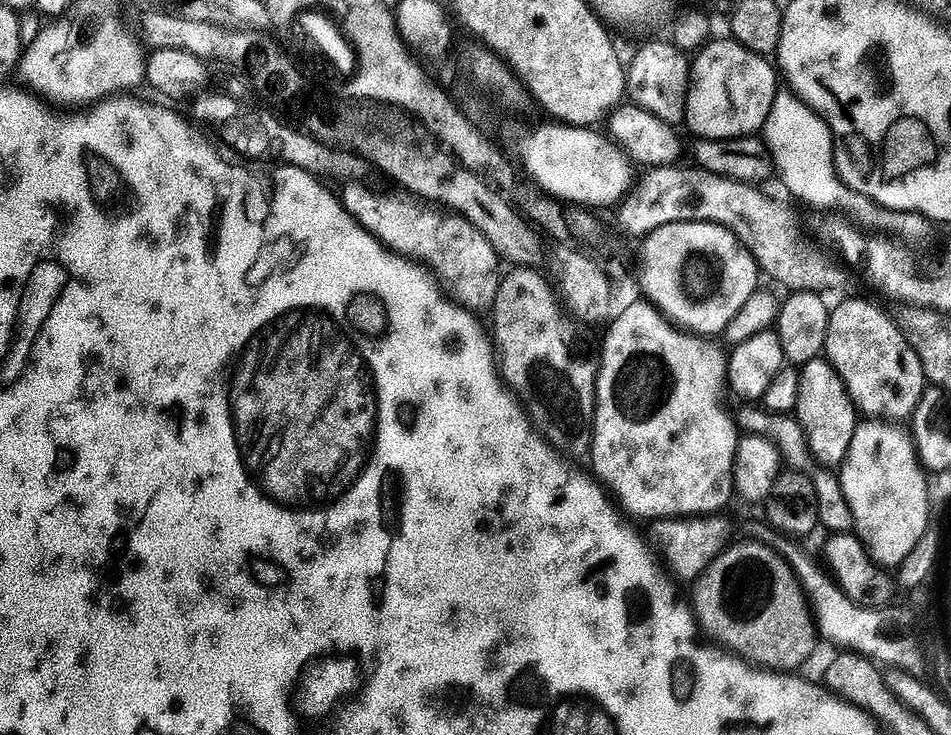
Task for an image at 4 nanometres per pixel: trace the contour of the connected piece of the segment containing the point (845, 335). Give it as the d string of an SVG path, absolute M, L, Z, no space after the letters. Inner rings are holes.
M848 298L845 304L831 309L830 330L828 331L828 347L826 359L835 369L835 373L844 381L844 387L851 397L851 403L868 418L889 418L901 422L911 417L920 404L926 389L923 363L918 354L908 344L900 330L899 324L891 315L887 316L880 308L867 304L864 298Z

